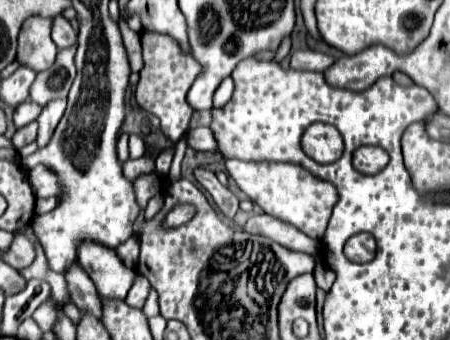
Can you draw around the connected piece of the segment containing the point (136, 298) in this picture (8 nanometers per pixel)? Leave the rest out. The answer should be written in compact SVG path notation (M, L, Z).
M137 274L135 276L135 282L133 282L133 286L131 286L131 290L129 290L127 298L125 298L125 302L129 306L133 306L133 308L143 308L145 306L145 300L149 296L149 288L151 288L149 286L149 280L145 280L145 276Z

